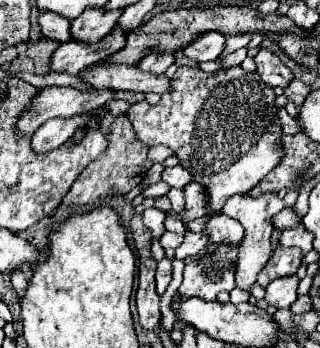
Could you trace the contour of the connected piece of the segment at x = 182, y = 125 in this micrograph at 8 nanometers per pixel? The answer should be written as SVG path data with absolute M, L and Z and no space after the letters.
M180 66L170 80L170 92L166 92L156 106L150 106L146 100L142 100L130 106L126 116L142 144L148 148L156 144L170 148L180 164L192 174L192 178L204 186L210 214L218 214L228 198L252 190L282 160L282 152L276 148L282 130L278 122L278 108L274 104L274 92L258 78L256 72L250 74L242 66L222 68L214 74L202 72L194 66Z

